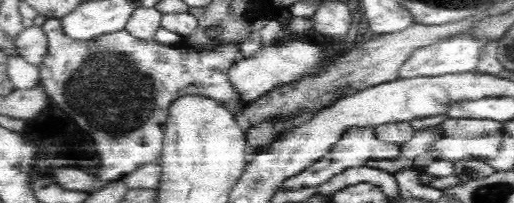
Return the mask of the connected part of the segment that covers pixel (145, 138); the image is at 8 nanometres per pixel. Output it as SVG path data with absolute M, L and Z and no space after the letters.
M47 18L45 23L43 23L42 28L44 29L47 38L47 53L45 53L45 57L43 57L43 61L41 61L39 65L40 79L41 82L43 82L43 86L45 86L45 90L49 92L53 103L58 107L61 107L65 113L69 113L69 115L71 115L71 117L73 117L73 119L81 125L81 128L92 136L92 142L93 144L96 144L97 150L94 153L91 153L88 157L82 157L82 161L84 164L84 158L91 158L91 164L92 162L97 162L98 170L96 173L100 174L103 179L115 179L117 181L126 176L128 173L136 170L139 166L157 163L161 159L166 121L170 114L170 105L179 98L187 96L207 98L217 102L221 108L229 109L229 111L231 106L239 106L243 109L247 105L247 101L244 101L244 97L242 97L242 94L239 94L239 90L235 88L235 85L233 85L233 82L231 82L231 78L229 78L228 75L228 69L231 65L233 65L233 62L241 60L238 45L233 44L223 49L199 52L198 50L194 50L193 48L189 48L187 46L174 48L161 45L155 41L143 42L133 38L131 34L125 32L124 30L105 34L90 40L74 40L63 34L63 32L61 32L61 27L60 19Z

